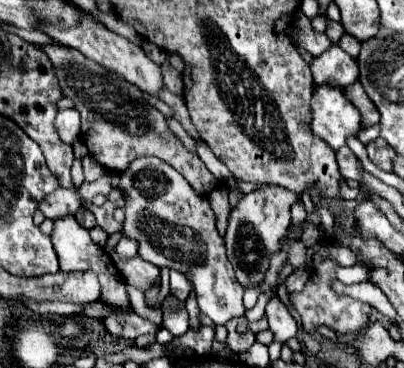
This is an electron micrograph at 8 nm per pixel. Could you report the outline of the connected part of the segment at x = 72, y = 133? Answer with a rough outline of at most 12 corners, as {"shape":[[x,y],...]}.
{"shape":[[58,111],[54,129],[62,143],[80,137],[78,111]]}

